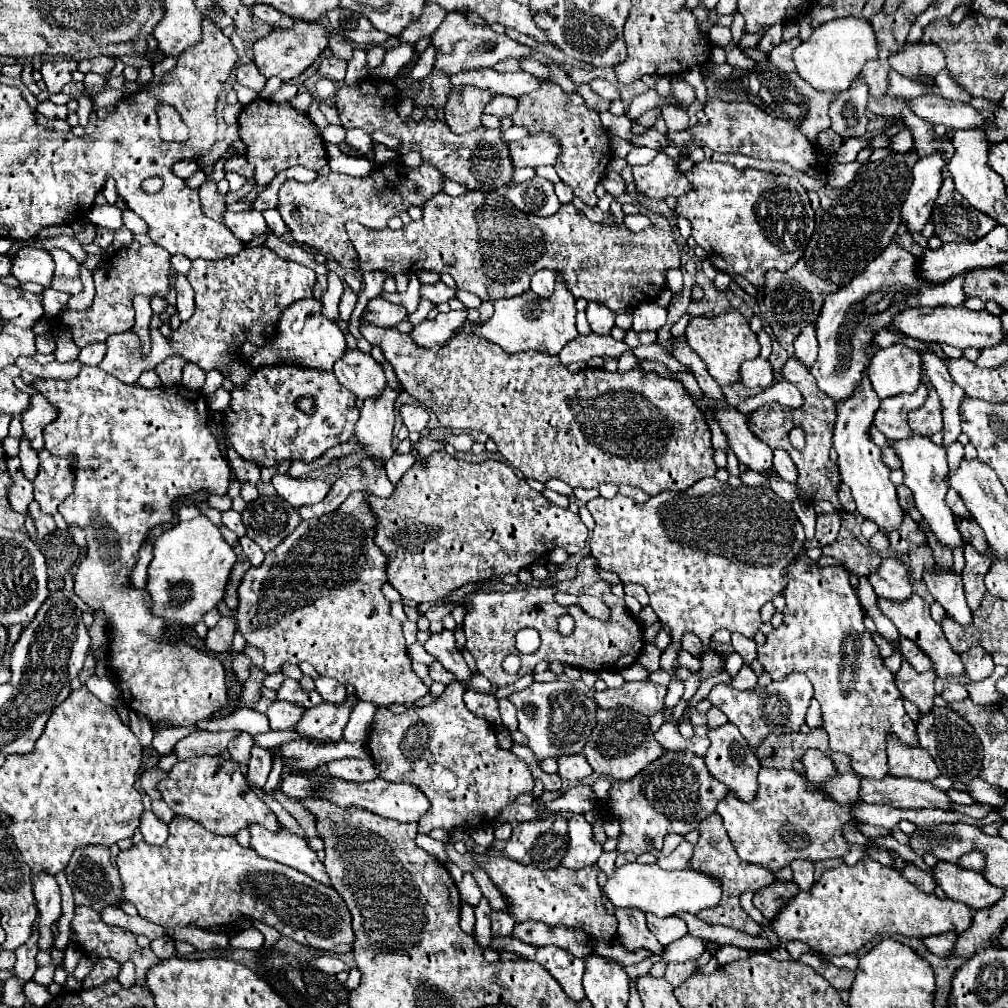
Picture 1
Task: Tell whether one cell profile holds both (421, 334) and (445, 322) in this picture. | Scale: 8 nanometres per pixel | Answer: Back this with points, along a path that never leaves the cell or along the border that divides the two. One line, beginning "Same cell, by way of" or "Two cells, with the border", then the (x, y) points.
Same cell, by way of (433, 333)

